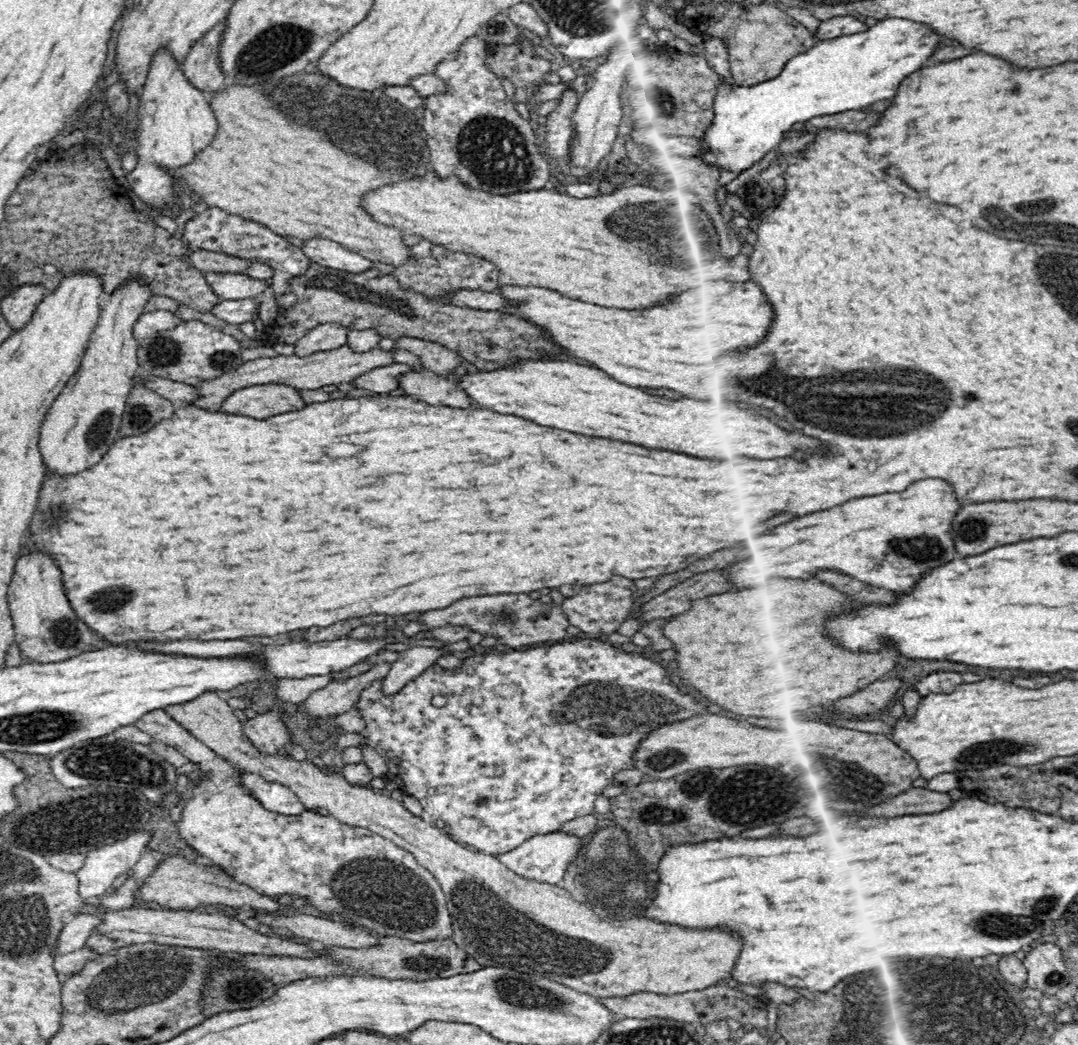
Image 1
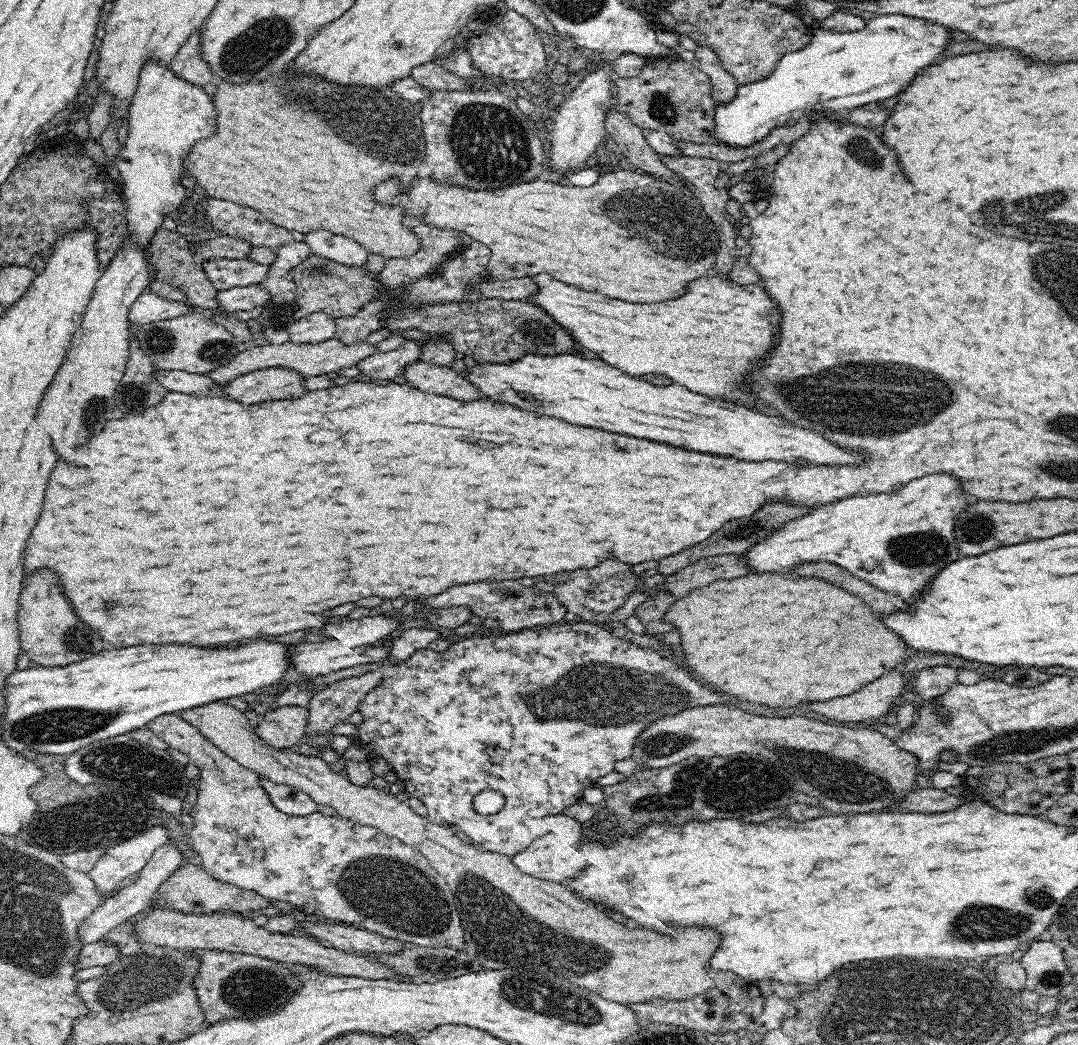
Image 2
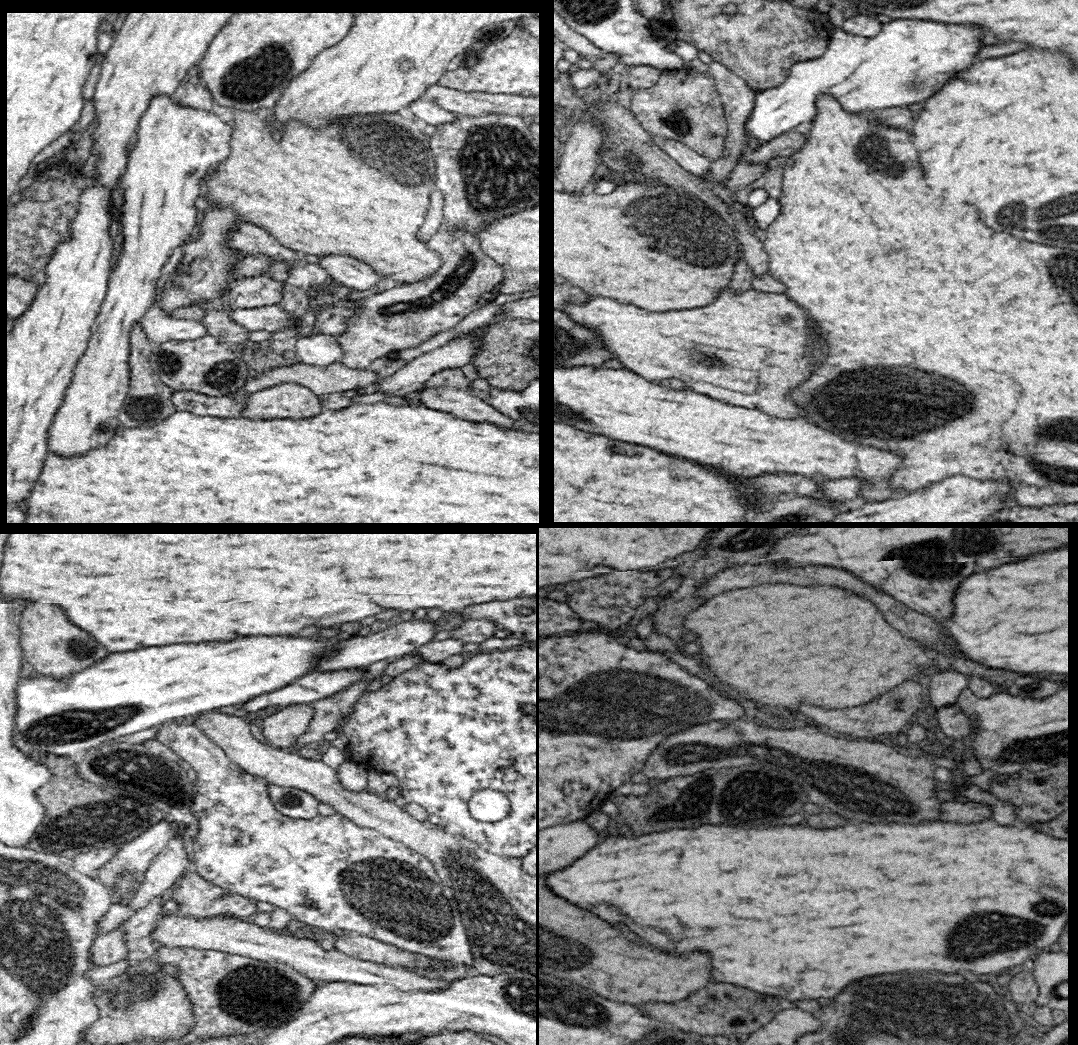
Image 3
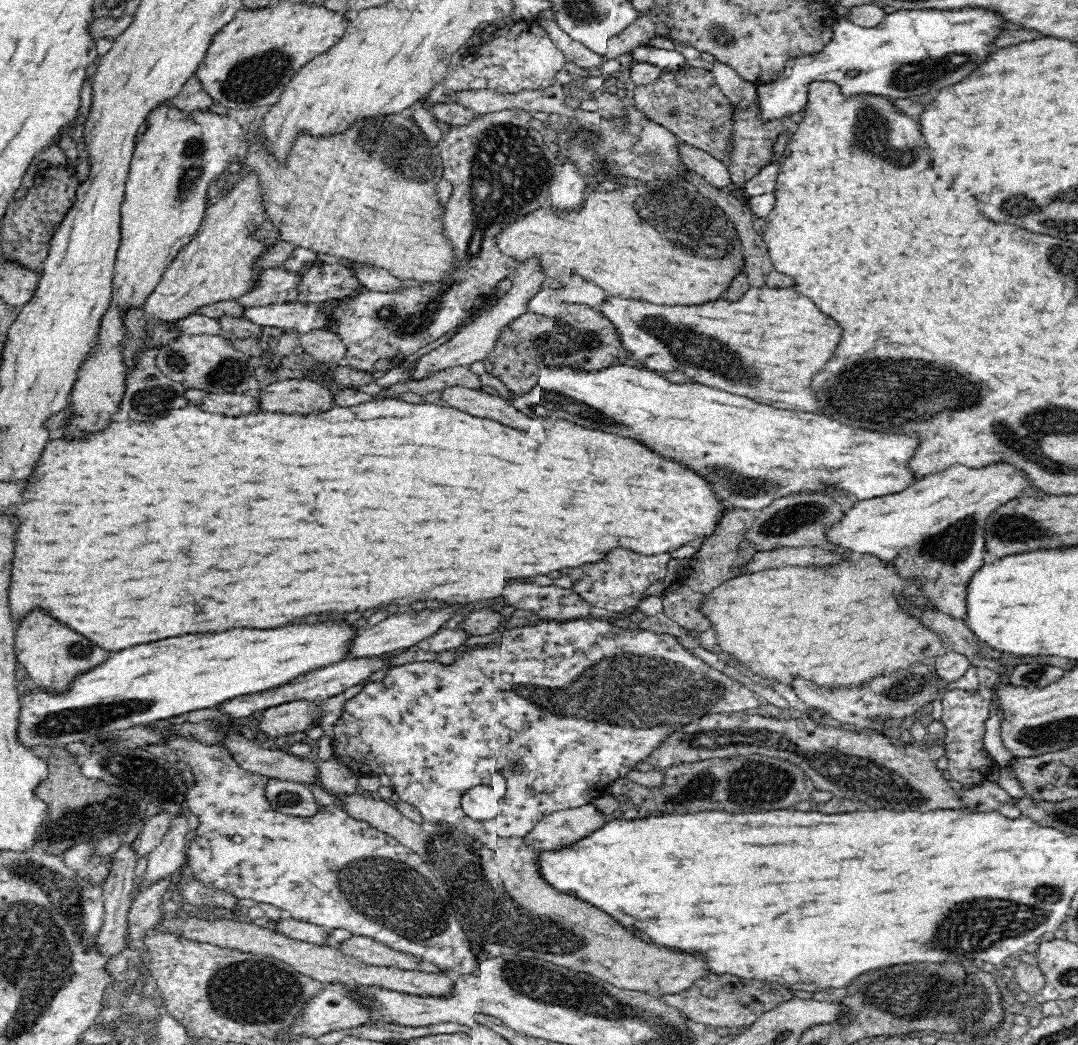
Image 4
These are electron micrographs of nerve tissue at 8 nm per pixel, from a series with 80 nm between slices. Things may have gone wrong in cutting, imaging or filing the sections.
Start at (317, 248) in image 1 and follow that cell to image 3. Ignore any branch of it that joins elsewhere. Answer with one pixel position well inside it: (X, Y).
(353, 274)

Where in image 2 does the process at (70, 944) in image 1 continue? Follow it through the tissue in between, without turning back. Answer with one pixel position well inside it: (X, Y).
(123, 905)

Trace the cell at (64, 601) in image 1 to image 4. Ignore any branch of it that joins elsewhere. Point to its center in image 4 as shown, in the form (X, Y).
(53, 654)

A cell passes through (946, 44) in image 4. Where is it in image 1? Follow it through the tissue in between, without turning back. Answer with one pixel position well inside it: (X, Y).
(846, 74)

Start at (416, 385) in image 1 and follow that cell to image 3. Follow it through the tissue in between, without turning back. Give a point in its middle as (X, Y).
(459, 403)

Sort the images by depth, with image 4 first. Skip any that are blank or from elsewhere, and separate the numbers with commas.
4, 3, 2, 1

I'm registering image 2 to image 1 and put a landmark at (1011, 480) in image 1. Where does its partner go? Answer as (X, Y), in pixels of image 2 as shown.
(1005, 479)

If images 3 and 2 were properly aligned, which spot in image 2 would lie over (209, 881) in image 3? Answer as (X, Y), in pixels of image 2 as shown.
(210, 877)

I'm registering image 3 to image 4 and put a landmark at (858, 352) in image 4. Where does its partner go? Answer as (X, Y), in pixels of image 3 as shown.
(861, 359)

